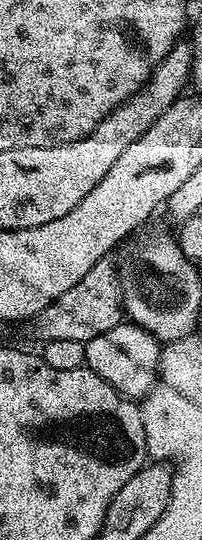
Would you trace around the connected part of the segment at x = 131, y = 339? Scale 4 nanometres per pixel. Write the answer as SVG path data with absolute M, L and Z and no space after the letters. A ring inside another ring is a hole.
M123 322L112 326L112 330L104 330L104 334L96 334L86 344L85 367L90 368L104 382L108 382L121 396L127 397L135 402L141 401L152 390L152 386L158 381L158 360L162 356L160 341L152 334L148 334L138 324Z

